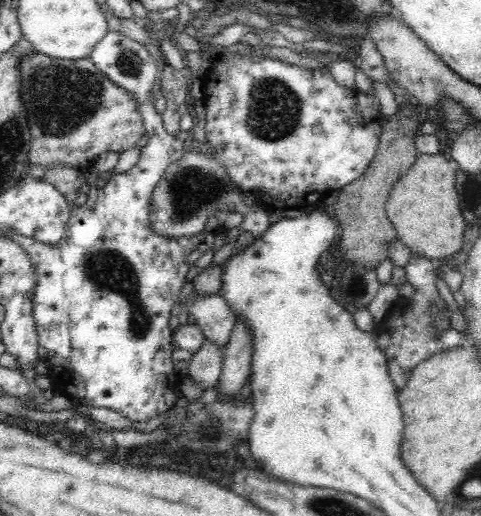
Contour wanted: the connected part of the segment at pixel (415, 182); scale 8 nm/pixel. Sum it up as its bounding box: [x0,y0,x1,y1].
[385,154,464,262]

